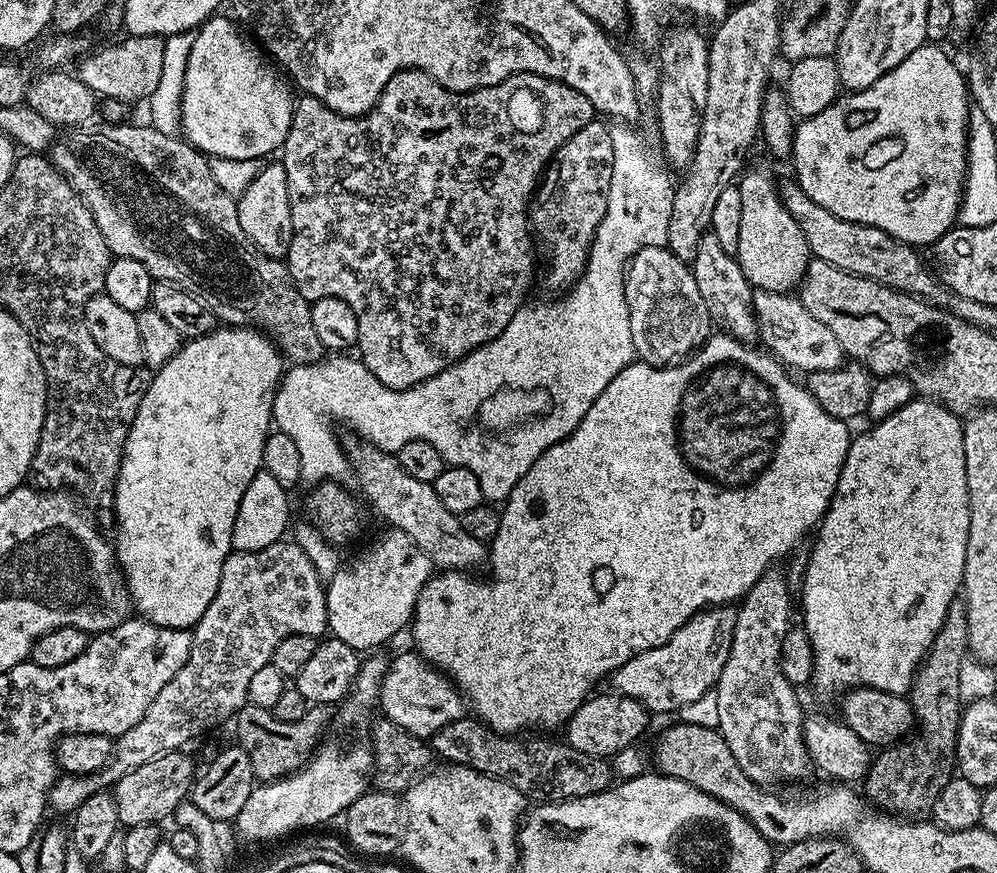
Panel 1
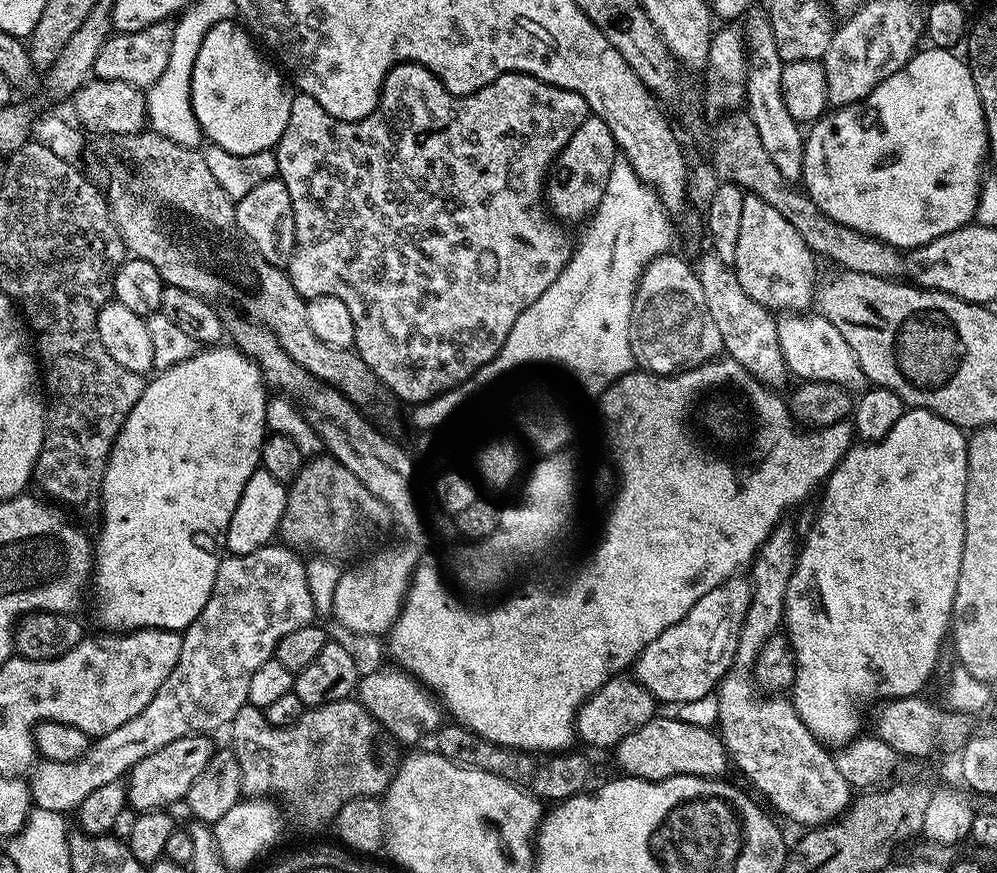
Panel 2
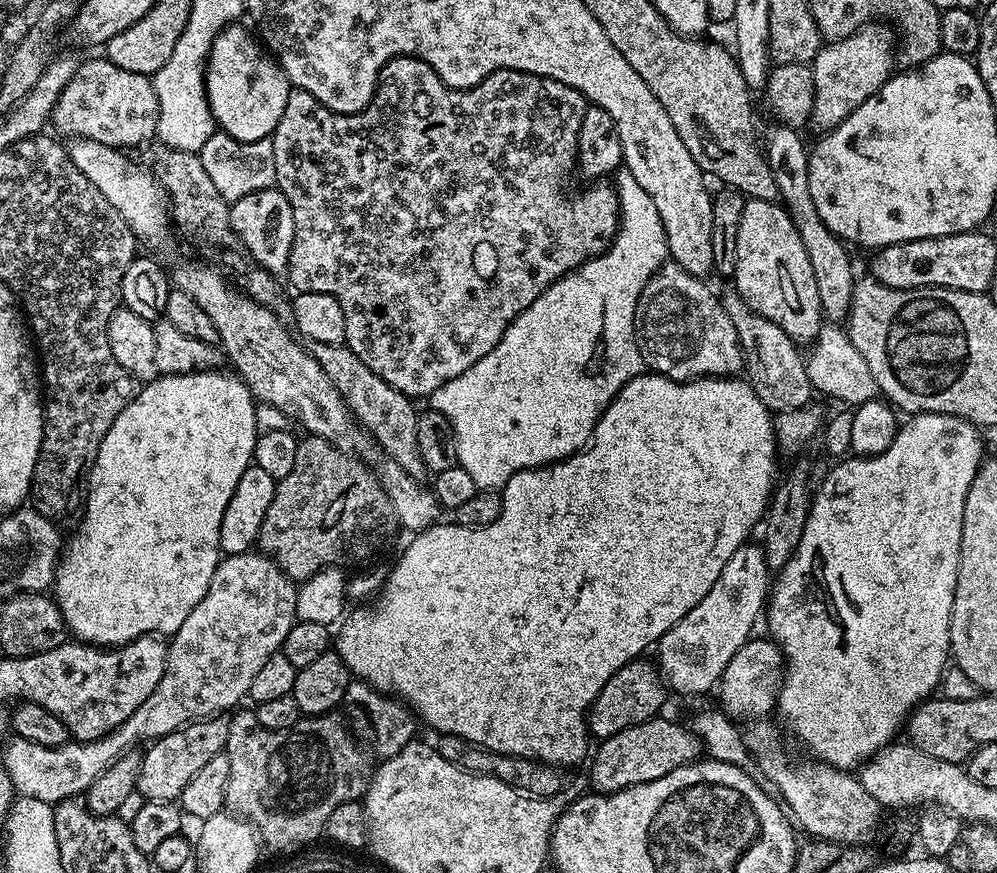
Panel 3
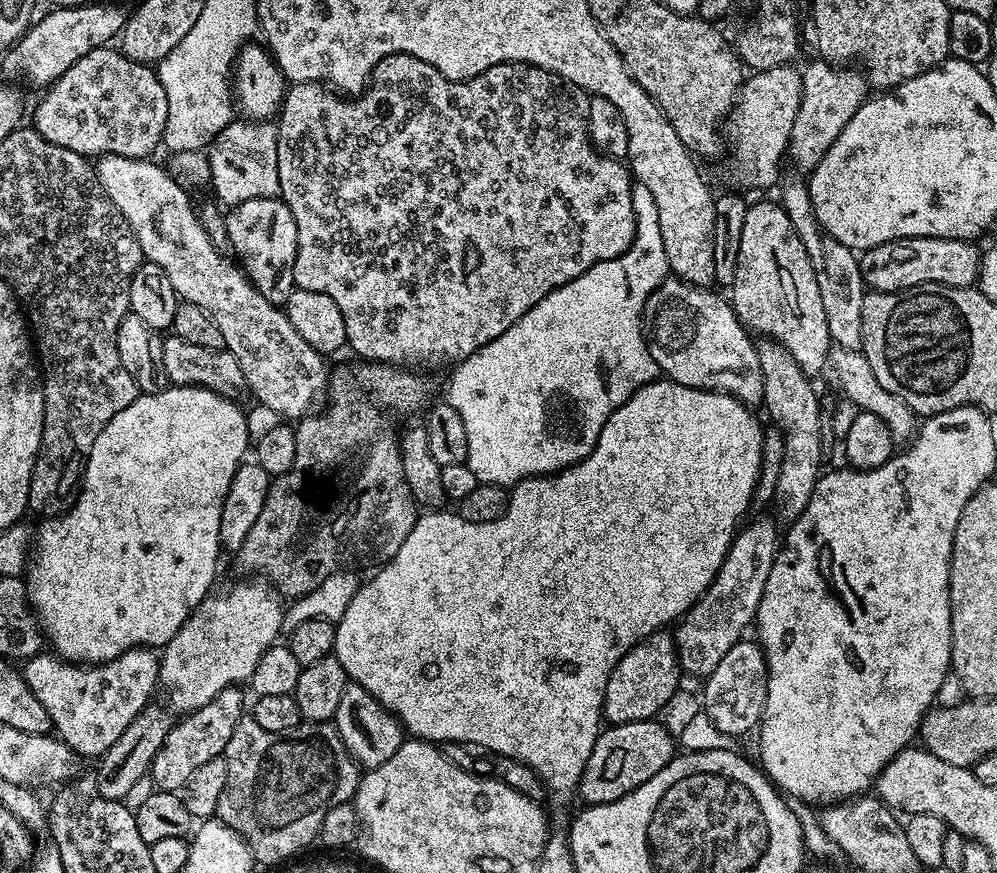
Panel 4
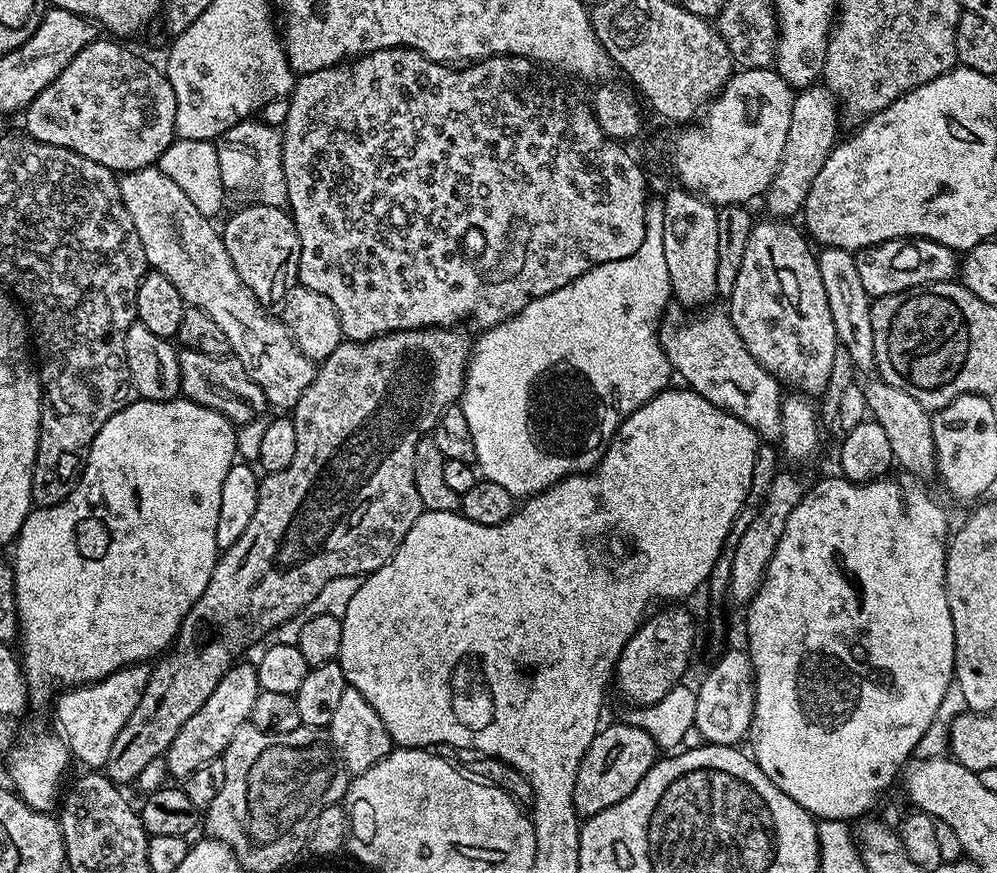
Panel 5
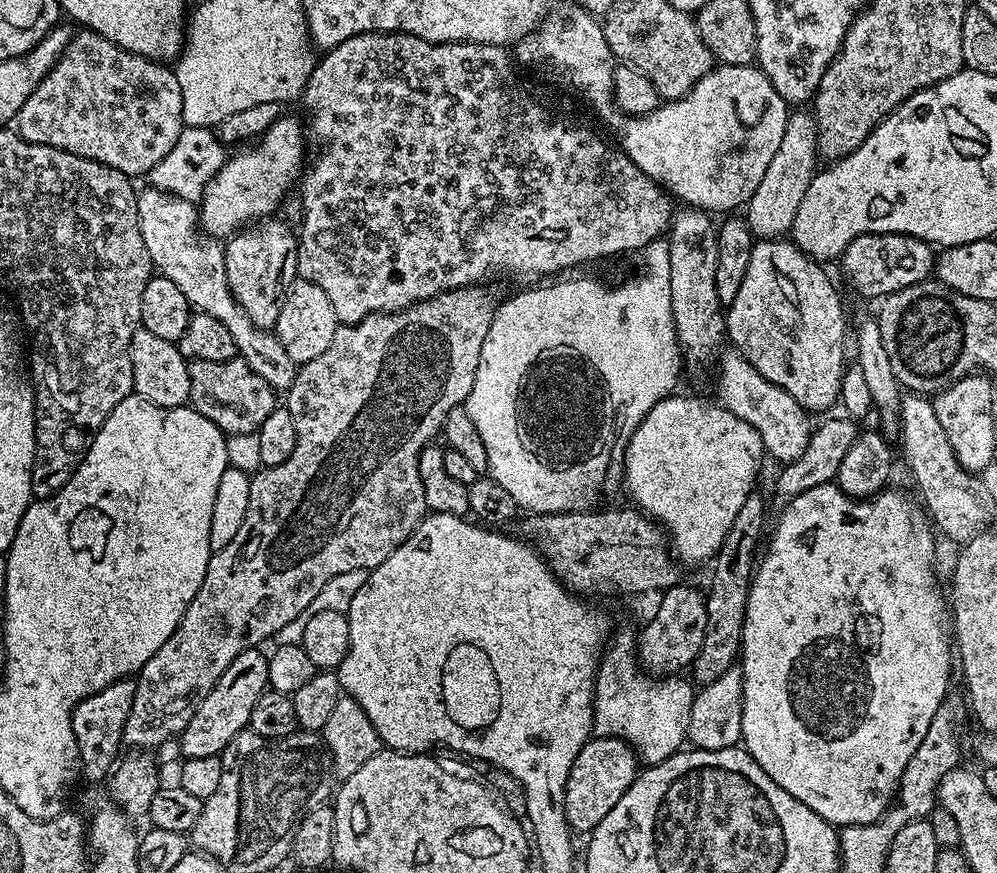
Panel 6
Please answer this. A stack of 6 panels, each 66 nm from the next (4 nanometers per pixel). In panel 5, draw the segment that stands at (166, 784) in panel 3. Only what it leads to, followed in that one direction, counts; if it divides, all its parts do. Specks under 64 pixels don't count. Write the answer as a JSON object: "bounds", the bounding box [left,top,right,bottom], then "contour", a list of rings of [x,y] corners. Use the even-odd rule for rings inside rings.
{"bounds":[166,663,260,778],"contour":[[[233,663],[224,677],[214,686],[210,698],[202,702],[202,706],[190,718],[186,718],[186,726],[178,730],[174,742],[170,742],[166,753],[169,777],[183,778],[194,774],[198,766],[206,766],[206,762],[223,757],[226,746],[230,746],[230,738],[238,731],[238,726],[249,723],[248,715],[254,710],[254,698],[258,698],[260,683],[255,663]]]}

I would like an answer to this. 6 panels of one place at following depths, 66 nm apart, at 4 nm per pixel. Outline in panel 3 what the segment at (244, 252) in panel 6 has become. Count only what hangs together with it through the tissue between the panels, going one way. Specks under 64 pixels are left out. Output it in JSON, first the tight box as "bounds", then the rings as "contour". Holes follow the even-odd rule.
{"bounds":[228,186,294,277],"contour":[[[273,186],[246,194],[230,204],[228,213],[233,230],[243,242],[244,249],[262,265],[271,276],[283,277],[288,271],[294,242],[294,210],[286,202],[286,194]]]}

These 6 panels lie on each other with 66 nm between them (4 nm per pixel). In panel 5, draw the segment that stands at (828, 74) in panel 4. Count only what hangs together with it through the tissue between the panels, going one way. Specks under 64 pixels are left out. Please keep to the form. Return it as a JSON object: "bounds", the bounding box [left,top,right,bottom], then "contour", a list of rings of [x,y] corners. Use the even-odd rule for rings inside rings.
{"bounds":[762,86,842,218],"contour":[[[824,86],[801,88],[793,95],[790,110],[790,130],[786,133],[786,147],[782,149],[782,158],[778,162],[778,170],[768,187],[762,203],[768,207],[767,215],[772,218],[792,218],[804,207],[810,194],[810,186],[814,186],[814,178],[818,178],[818,170],[826,166],[826,158],[838,143],[836,127],[841,127],[842,117],[838,111],[836,97]]]}

